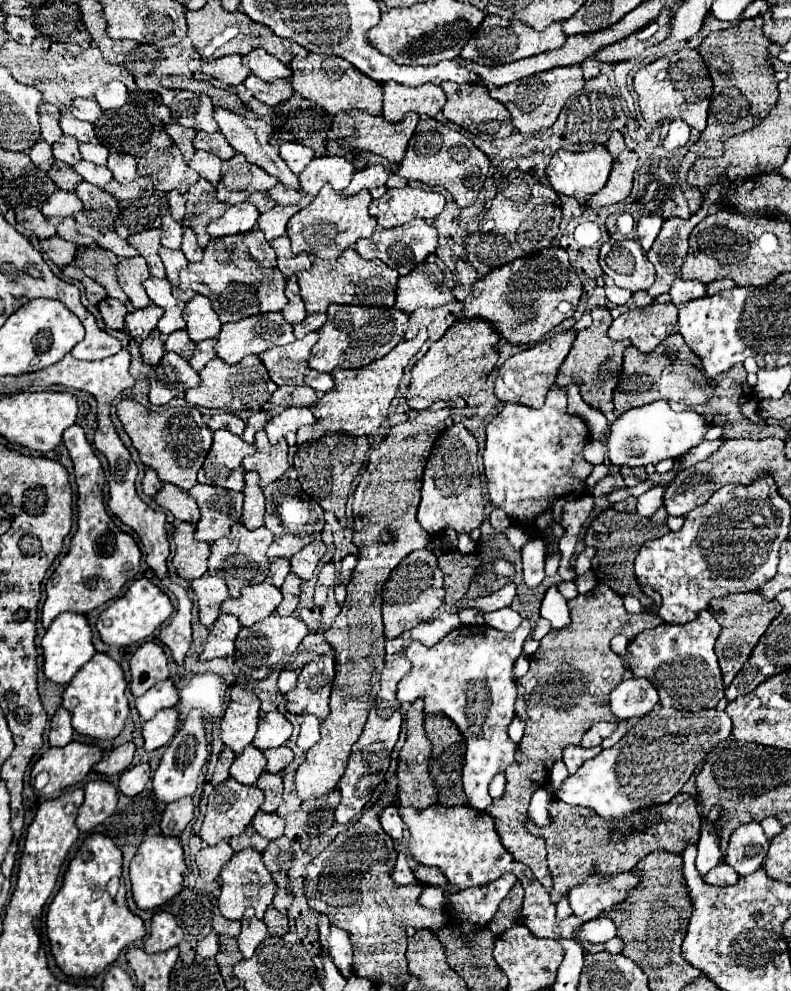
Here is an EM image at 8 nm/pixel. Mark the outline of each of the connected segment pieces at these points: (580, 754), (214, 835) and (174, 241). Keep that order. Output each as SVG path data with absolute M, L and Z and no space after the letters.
M569 745L563 749L563 763L567 765L569 773L575 773L587 759L593 759L601 753L601 747L593 747L593 749L583 749L579 745Z
M227 779L223 783L219 783L211 795L209 795L209 803L207 803L207 815L201 823L199 835L207 845L215 845L221 839L231 839L235 835L241 835L245 831L245 827L251 823L253 815L259 811L263 803L263 793L253 787L253 785L241 785L235 779Z
M165 215L163 223L161 223L161 229L163 229L161 245L167 247L167 249L179 249L181 235L183 235L183 225L179 221L171 219L171 215Z

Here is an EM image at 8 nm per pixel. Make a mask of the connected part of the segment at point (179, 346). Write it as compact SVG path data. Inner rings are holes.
M175 331L165 339L165 351L173 351L173 353L189 359L195 351L195 343L189 339L187 331Z

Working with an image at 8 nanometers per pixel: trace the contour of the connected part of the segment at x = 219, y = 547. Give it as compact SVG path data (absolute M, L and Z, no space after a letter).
M235 523L231 527L229 537L217 539L211 545L211 555L209 555L209 575L221 577L227 583L227 589L233 597L239 595L241 587L245 585L255 585L265 581L267 571L269 571L269 559L267 559L267 547L273 541L273 533L267 527L259 527L255 531L249 531L243 527L243 523Z

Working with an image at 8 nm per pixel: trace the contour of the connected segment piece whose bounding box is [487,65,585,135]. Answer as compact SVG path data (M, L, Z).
M571 65L571 67L557 67L557 69L551 69L551 71L543 71L539 75L519 79L515 83L509 83L509 85L503 85L503 87L489 85L487 89L489 89L489 95L493 99L497 99L499 103L503 103L507 107L507 111L511 113L511 119L513 119L513 127L523 135L531 135L531 133L539 133L539 131L553 127L553 123L557 121L565 101L573 93L581 91L583 85L585 85L585 79L583 79L581 67Z

